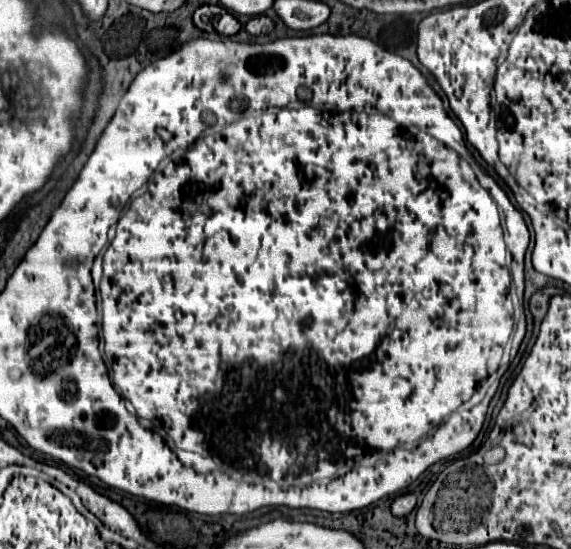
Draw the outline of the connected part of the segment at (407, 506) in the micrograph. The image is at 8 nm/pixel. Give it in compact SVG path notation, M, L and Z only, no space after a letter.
M402 494L392 502L392 514L394 516L406 516L414 510L416 506L416 496L414 494Z

